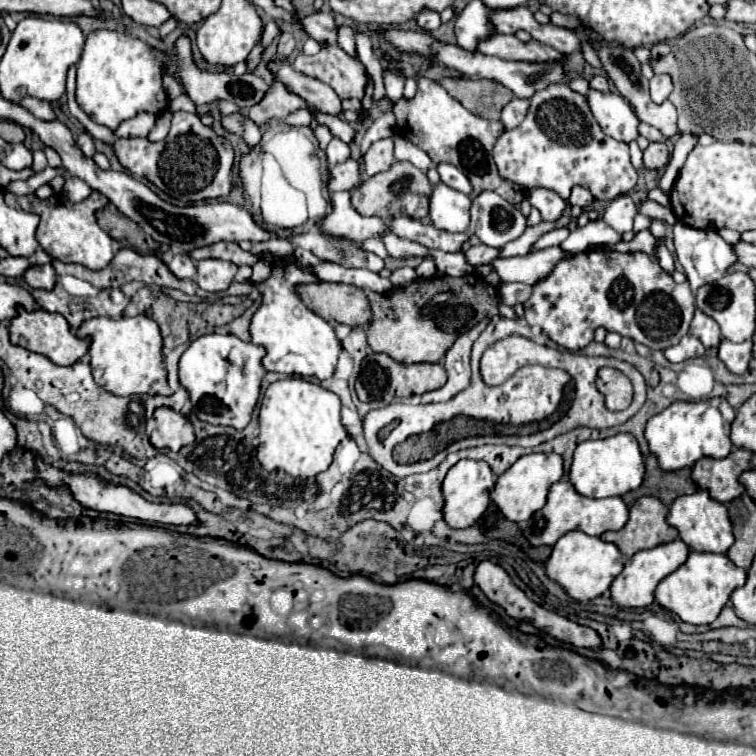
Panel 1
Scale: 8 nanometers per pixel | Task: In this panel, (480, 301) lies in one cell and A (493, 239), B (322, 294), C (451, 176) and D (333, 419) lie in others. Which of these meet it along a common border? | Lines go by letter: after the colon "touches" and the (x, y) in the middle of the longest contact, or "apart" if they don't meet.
A: apart
B: touches (371, 312)
C: apart
D: apart

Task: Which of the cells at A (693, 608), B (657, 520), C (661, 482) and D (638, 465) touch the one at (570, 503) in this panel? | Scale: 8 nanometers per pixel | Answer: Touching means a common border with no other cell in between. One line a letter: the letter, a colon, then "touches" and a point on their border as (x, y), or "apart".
A: apart
B: touches (621, 527)
C: touches (624, 502)
D: touches (587, 495)

